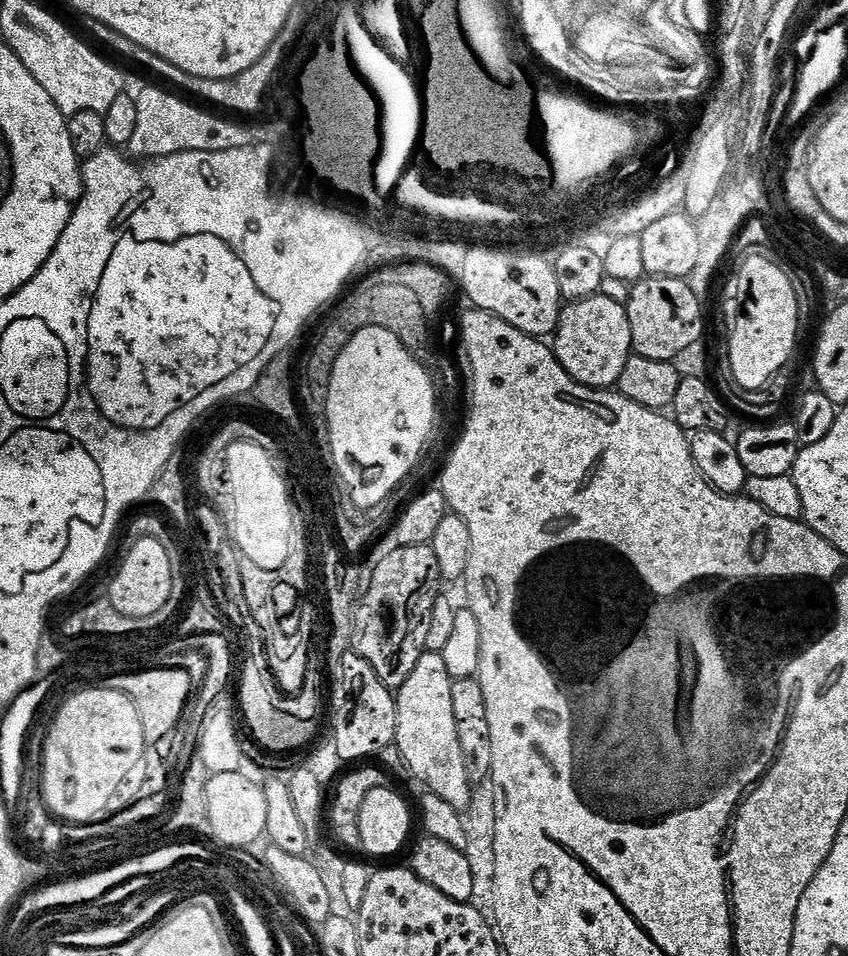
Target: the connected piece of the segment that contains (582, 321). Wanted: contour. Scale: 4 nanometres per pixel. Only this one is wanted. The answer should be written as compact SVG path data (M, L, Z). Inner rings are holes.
M604 295L577 300L561 311L560 325L554 333L554 351L560 365L580 384L608 390L619 385L620 375L633 350L627 307Z

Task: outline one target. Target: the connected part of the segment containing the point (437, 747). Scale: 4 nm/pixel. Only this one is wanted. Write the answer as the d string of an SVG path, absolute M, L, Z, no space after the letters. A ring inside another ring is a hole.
M425 652L422 658L418 658L418 666L414 666L414 670L410 673L410 678L406 678L406 682L402 682L402 686L395 693L396 697L396 743L395 751L400 751L400 756L404 759L404 764L425 784L427 791L443 801L448 802L450 806L459 810L468 809L471 804L474 781L470 775L470 765L468 759L462 754L462 742L458 742L458 726L454 723L454 709L452 700L450 699L450 690L452 689L452 677L446 674L446 662L442 662L442 658L438 652Z

